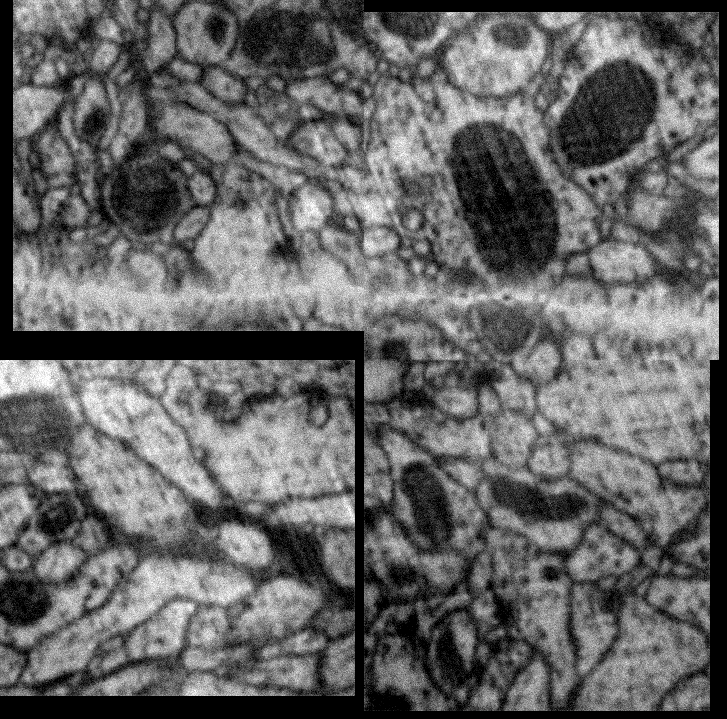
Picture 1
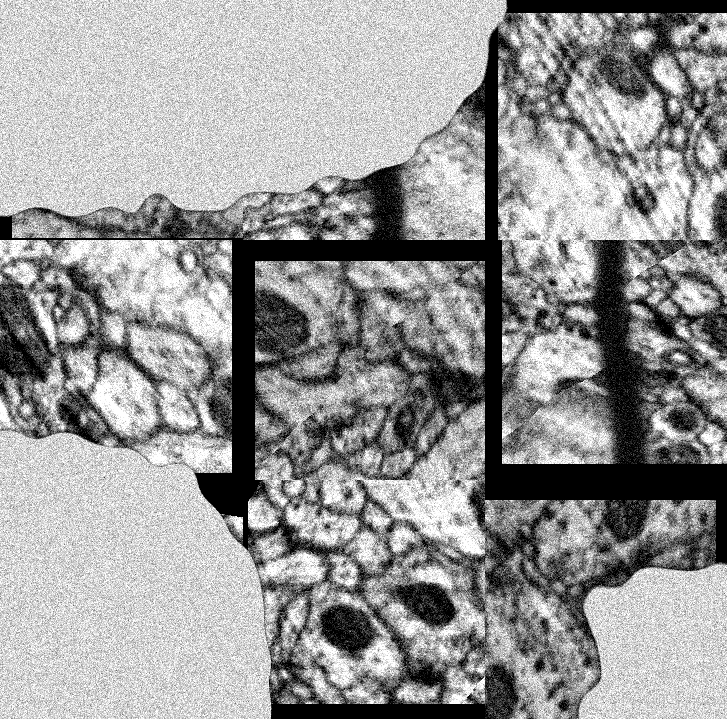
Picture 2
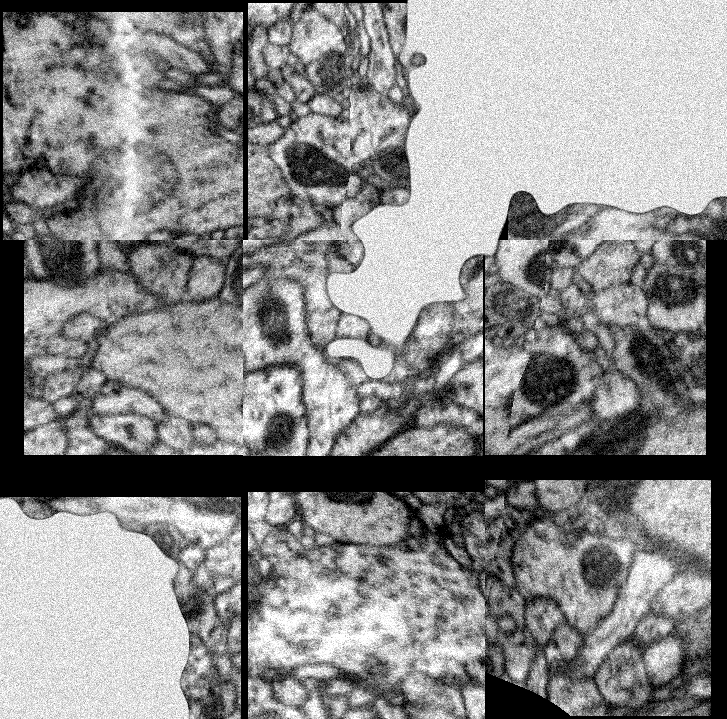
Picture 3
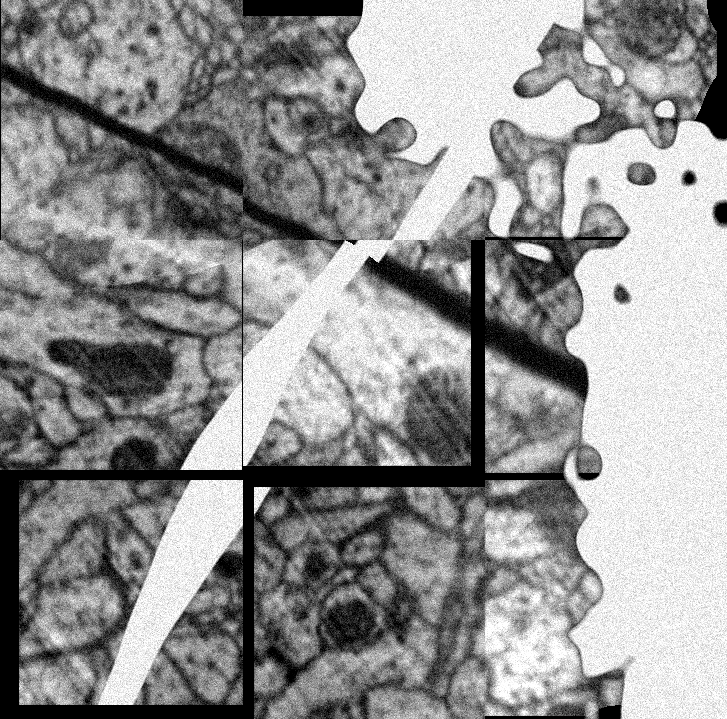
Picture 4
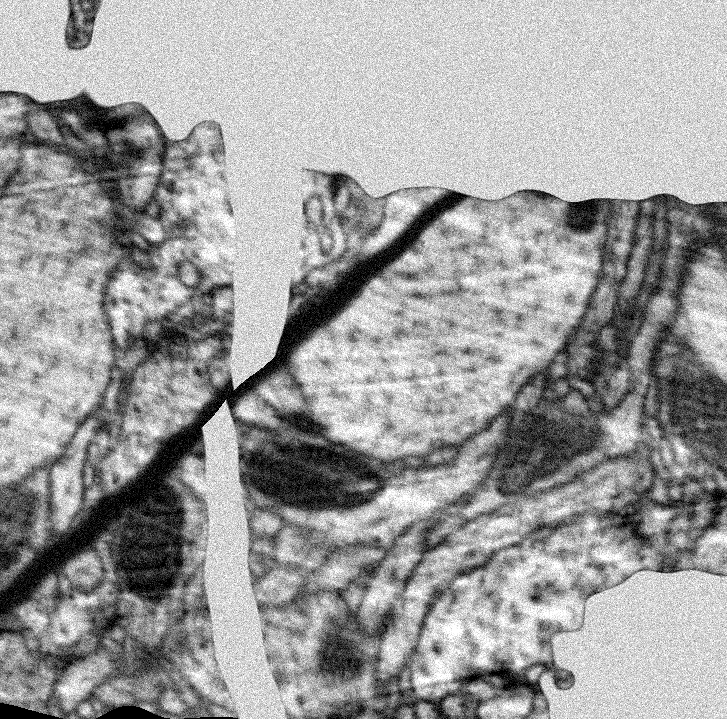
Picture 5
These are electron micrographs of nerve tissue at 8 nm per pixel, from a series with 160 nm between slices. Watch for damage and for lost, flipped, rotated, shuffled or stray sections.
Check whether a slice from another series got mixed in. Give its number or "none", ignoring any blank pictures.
5

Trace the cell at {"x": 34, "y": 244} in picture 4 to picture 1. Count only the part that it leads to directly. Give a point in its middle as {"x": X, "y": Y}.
{"x": 577, "y": 351}

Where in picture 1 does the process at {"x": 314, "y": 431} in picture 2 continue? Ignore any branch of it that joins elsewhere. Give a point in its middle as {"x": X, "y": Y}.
{"x": 622, "y": 525}

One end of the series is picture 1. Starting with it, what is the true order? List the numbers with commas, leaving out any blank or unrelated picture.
1, 2, 3, 4

